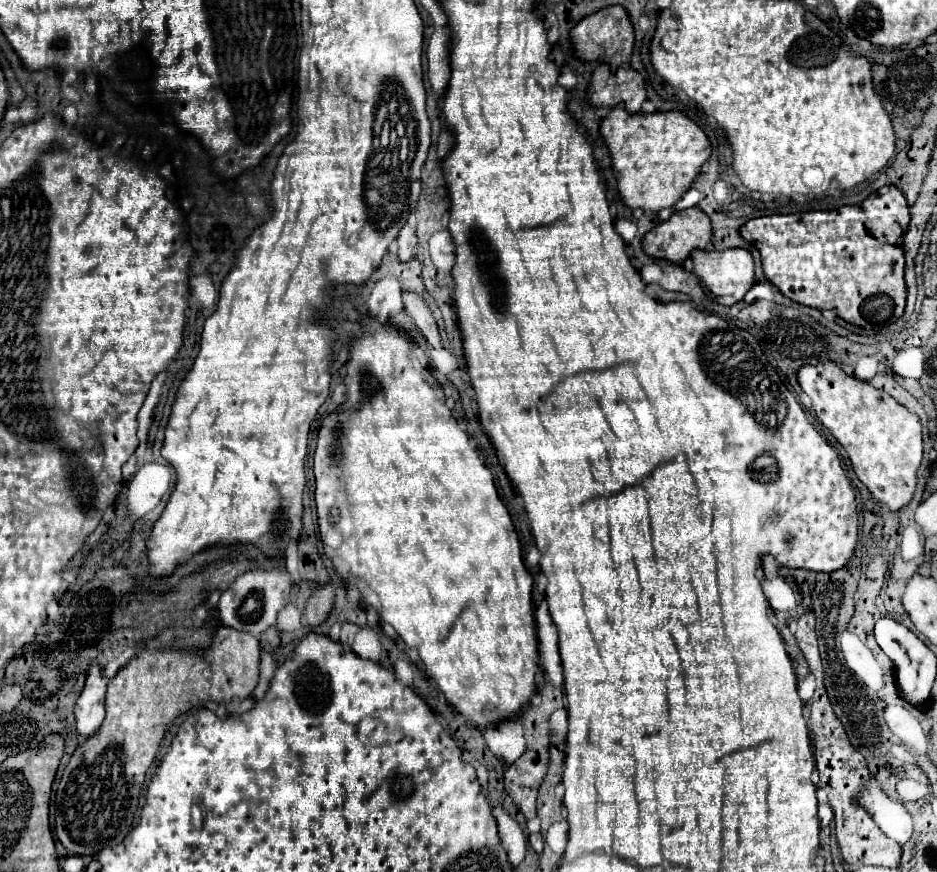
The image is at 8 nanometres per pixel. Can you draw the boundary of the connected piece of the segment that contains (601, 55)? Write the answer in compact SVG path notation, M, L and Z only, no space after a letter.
M619 5L601 9L599 13L585 17L581 23L577 23L571 29L571 47L581 61L601 61L607 63L609 67L621 67L629 63L633 53L633 43L635 43L633 25L625 9Z

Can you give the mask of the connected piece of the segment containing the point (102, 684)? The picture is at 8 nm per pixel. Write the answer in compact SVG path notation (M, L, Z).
M91 665L87 673L85 687L77 699L75 705L75 721L77 731L81 737L91 737L101 727L105 719L105 691L107 691L107 679L101 673L99 665Z

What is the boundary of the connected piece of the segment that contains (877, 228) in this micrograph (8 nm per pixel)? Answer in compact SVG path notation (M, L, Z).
M889 185L889 187L881 187L879 191L873 191L863 203L861 209L865 211L867 219L871 221L871 229L873 235L881 239L881 227L889 225L889 223L899 223L901 229L905 231L909 225L909 205L903 197L903 193Z

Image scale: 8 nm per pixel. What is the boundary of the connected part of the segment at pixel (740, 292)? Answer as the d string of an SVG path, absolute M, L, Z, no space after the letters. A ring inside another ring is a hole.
M725 249L725 251L693 251L695 275L701 279L707 293L721 305L735 305L753 287L753 255L747 249Z

